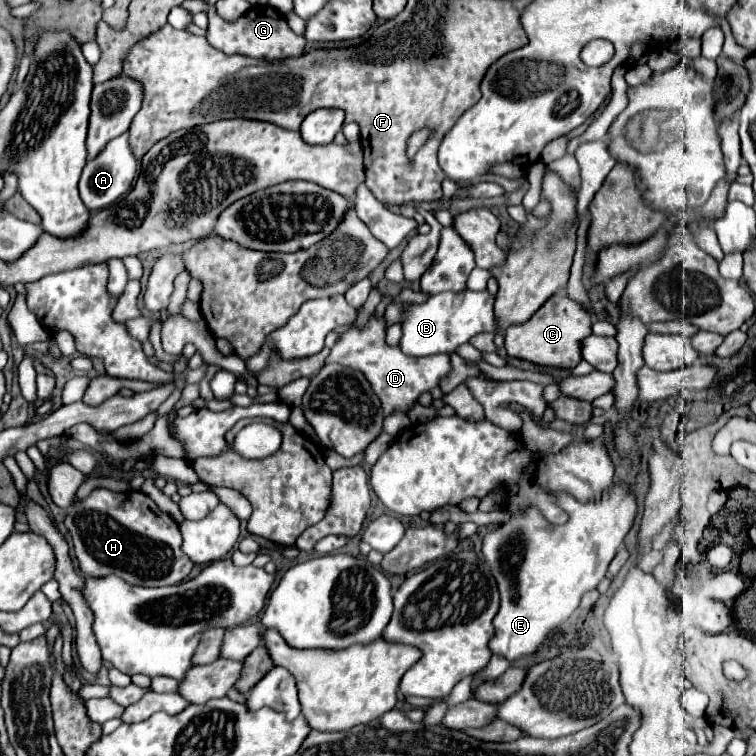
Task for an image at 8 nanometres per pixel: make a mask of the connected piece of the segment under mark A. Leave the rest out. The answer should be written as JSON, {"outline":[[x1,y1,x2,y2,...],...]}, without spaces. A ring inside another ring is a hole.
{"outline":[[123,134,111,140,107,148,97,158,87,162,87,166,83,168,83,174,79,180,79,192,81,192,83,204,93,212,109,208,113,202,117,202,121,196,125,196,131,190,135,174,137,174,137,160,129,148,127,134]]}

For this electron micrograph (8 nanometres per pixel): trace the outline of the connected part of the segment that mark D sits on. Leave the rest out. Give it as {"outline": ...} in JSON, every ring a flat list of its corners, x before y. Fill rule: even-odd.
{"outline":[[375,314,369,316,365,326,355,326,355,322,345,330,335,346,331,348,331,354,327,358,327,364,341,364,353,370,361,370,365,378,369,380,373,392,381,400,381,408,385,416,391,416,393,412,409,412,421,394,431,392,441,384,445,376,451,372,451,358,449,354,433,354,423,358,409,358,399,350,399,346,389,346,385,342,387,324,384,317,377,318]]}

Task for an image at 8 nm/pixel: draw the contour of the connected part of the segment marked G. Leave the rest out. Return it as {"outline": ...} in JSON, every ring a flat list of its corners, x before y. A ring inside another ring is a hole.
{"outline":[[255,6,249,10,249,14,241,16,237,22,225,22,225,20,209,20,207,28,207,40,211,46,219,48,225,54,241,54,249,58,259,58,259,60,285,60,285,58,297,58,305,50,305,38,297,36,287,20,279,16,273,8,265,6]]}

